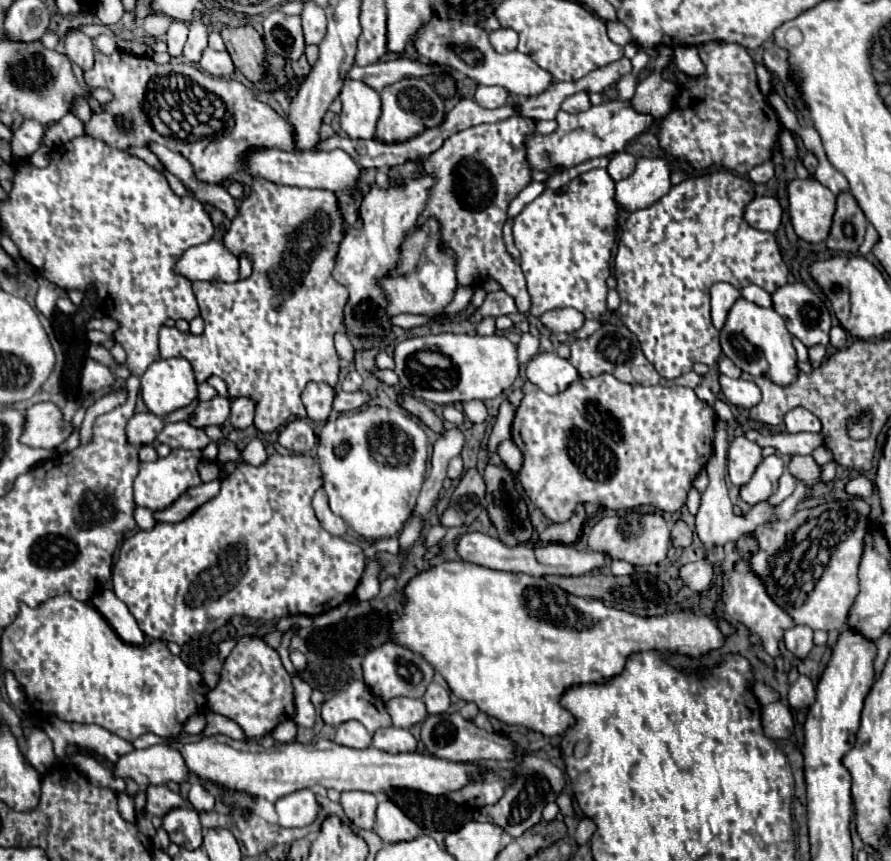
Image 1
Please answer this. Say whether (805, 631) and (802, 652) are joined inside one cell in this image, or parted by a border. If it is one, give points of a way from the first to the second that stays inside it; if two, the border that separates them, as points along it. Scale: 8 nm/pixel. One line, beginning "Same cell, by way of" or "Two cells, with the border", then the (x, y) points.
Same cell, by way of (805, 644)

